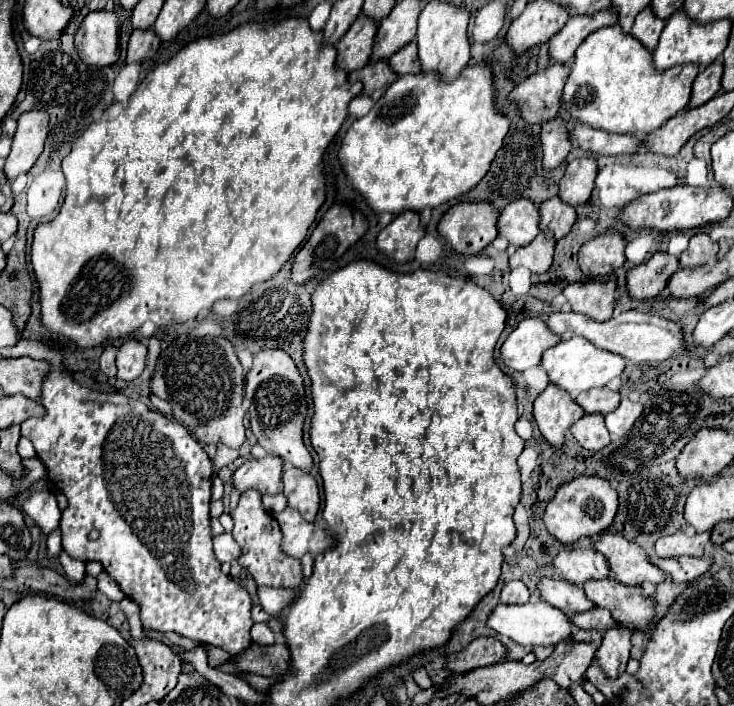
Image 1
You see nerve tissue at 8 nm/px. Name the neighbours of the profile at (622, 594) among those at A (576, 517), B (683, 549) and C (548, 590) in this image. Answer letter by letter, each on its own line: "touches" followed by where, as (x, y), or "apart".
A: apart
B: apart
C: touches (587, 596)

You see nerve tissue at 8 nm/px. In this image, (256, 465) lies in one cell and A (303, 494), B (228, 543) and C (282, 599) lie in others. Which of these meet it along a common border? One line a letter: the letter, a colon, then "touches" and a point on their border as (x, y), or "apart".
A: touches (281, 479)
B: apart
C: apart

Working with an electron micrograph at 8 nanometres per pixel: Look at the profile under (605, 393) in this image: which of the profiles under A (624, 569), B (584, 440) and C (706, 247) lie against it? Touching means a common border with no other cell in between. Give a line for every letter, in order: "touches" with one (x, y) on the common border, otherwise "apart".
A: apart
B: touches (595, 412)
C: apart

